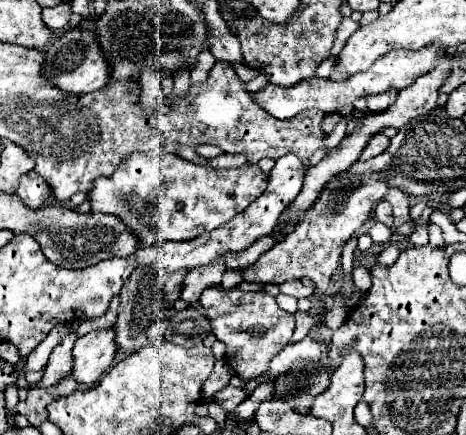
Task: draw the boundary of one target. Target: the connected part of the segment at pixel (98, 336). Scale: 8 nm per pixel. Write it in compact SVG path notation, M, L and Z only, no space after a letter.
M102 329L82 335L74 345L74 377L76 381L90 385L96 383L116 359L116 329Z

